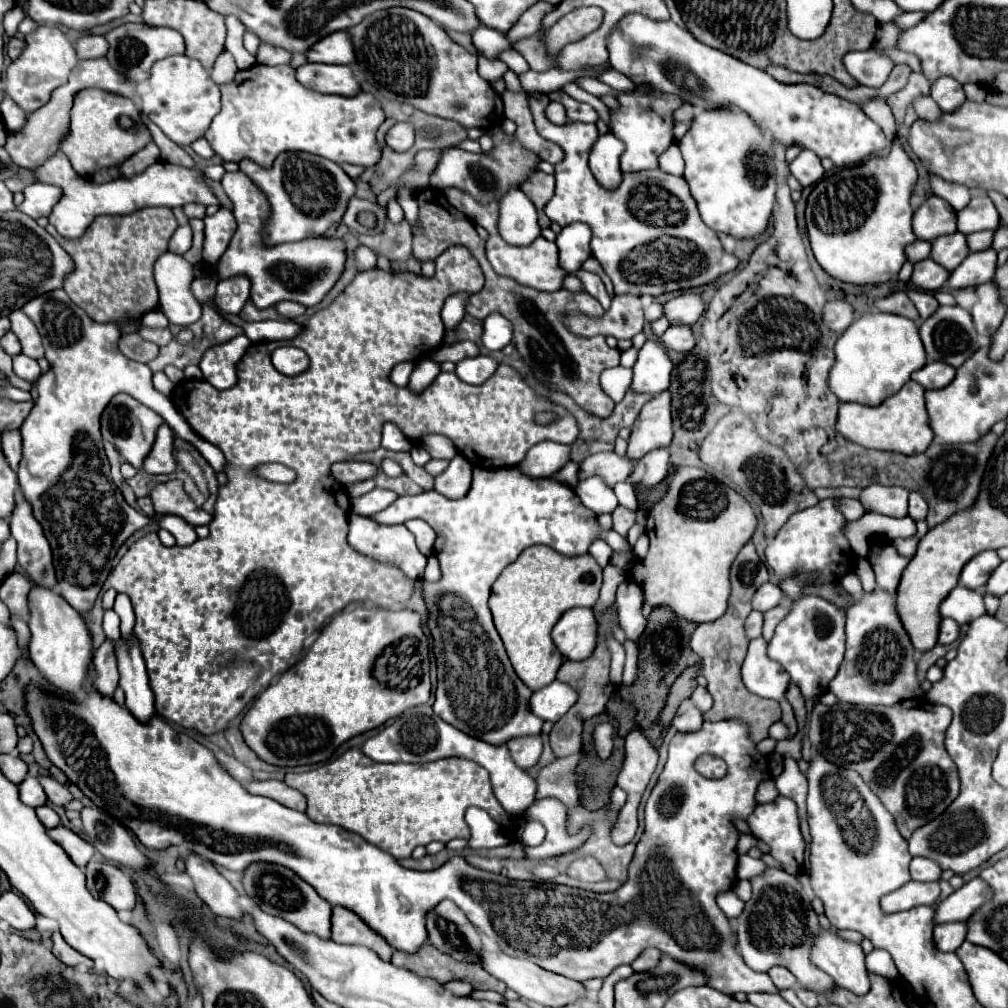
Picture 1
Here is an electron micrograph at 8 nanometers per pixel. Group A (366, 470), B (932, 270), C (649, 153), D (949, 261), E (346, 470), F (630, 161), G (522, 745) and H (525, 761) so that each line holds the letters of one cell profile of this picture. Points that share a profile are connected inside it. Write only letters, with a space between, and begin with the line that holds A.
A E
B
C F
D
G H

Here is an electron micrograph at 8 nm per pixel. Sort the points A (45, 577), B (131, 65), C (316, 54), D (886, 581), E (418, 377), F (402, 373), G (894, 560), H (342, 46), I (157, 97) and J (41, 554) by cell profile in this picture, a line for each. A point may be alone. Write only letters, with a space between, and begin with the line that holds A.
A J
B
C H
D G
E
F
I

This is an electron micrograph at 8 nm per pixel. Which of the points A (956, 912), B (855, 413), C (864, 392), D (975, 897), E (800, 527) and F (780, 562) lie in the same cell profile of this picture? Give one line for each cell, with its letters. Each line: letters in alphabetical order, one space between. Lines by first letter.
A D
B
C
E F

